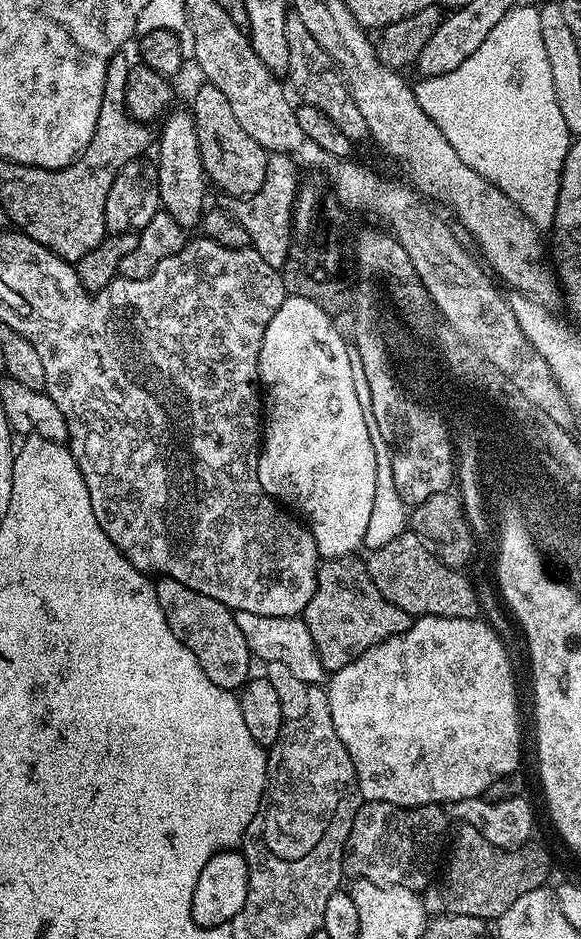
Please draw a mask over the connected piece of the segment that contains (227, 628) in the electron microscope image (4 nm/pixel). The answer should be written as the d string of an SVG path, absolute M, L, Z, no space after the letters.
M161 576L155 581L158 594L158 606L166 614L166 622L170 630L198 658L198 666L206 673L206 678L227 692L236 692L244 687L250 679L254 657L246 646L246 638L242 638L242 630L238 630L238 622L231 608L214 598L206 598L206 594L198 594L198 590L190 590L169 576Z

